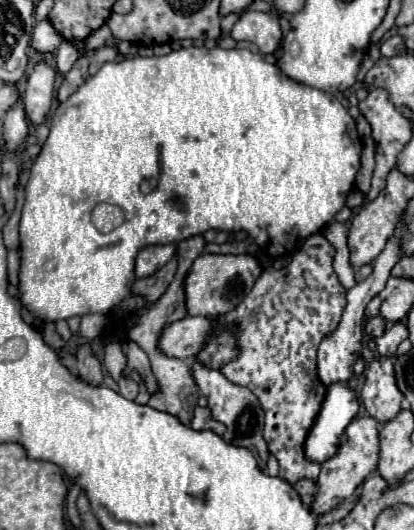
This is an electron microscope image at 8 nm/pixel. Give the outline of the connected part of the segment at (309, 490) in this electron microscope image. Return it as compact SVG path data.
M299 480L295 484L295 488L297 488L297 492L299 492L299 496L301 496L303 504L305 504L305 508L311 508L311 504L315 500L315 494L317 494L317 484L313 480Z

